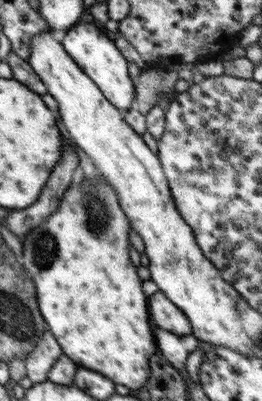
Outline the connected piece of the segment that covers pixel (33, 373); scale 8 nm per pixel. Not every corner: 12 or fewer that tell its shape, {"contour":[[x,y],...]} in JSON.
{"contour":[[50,332],[23,359],[33,384],[48,381],[62,354]]}

